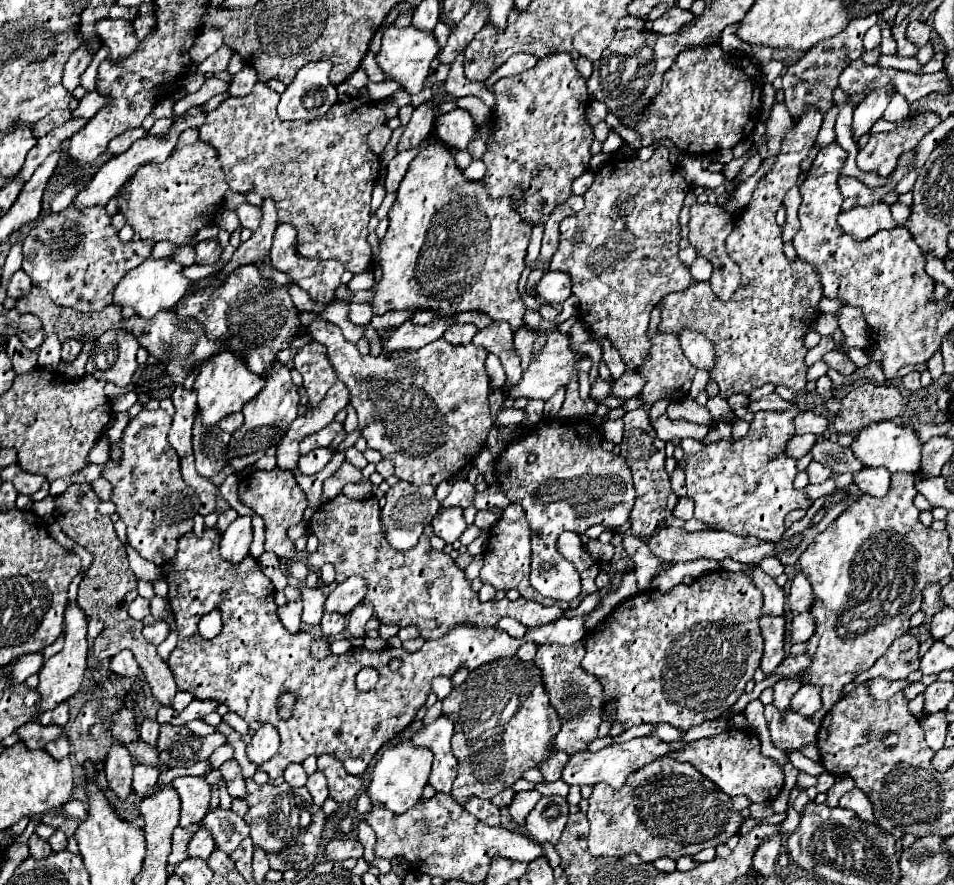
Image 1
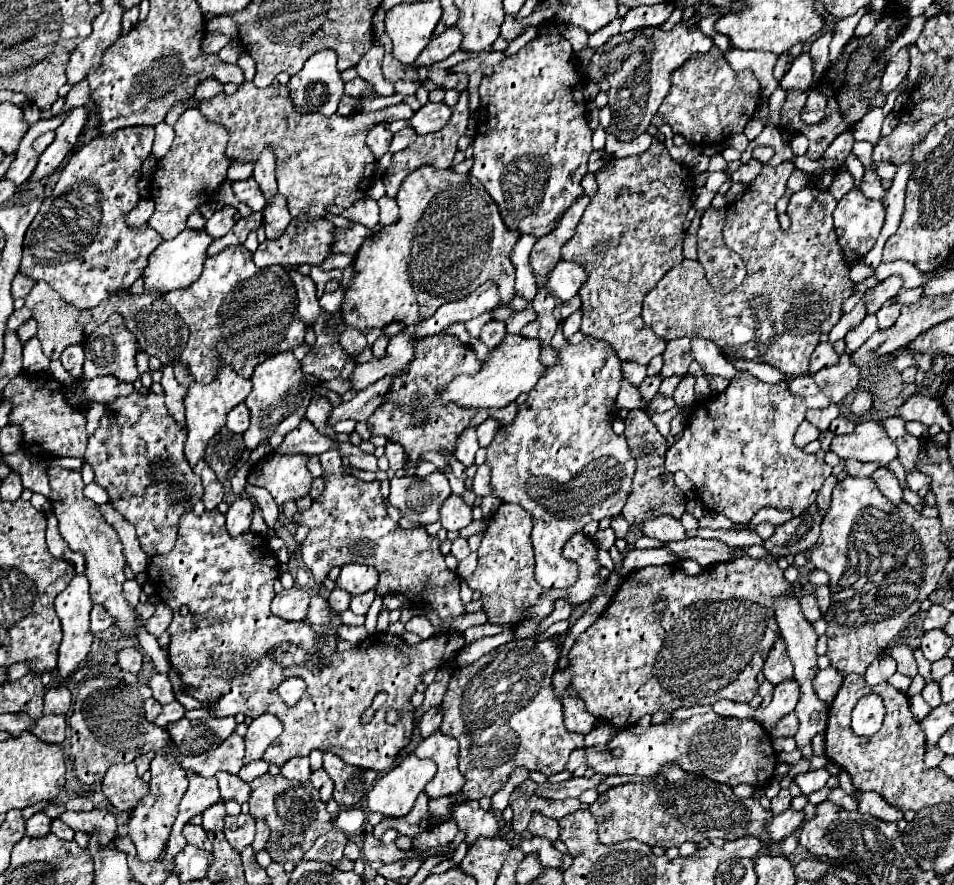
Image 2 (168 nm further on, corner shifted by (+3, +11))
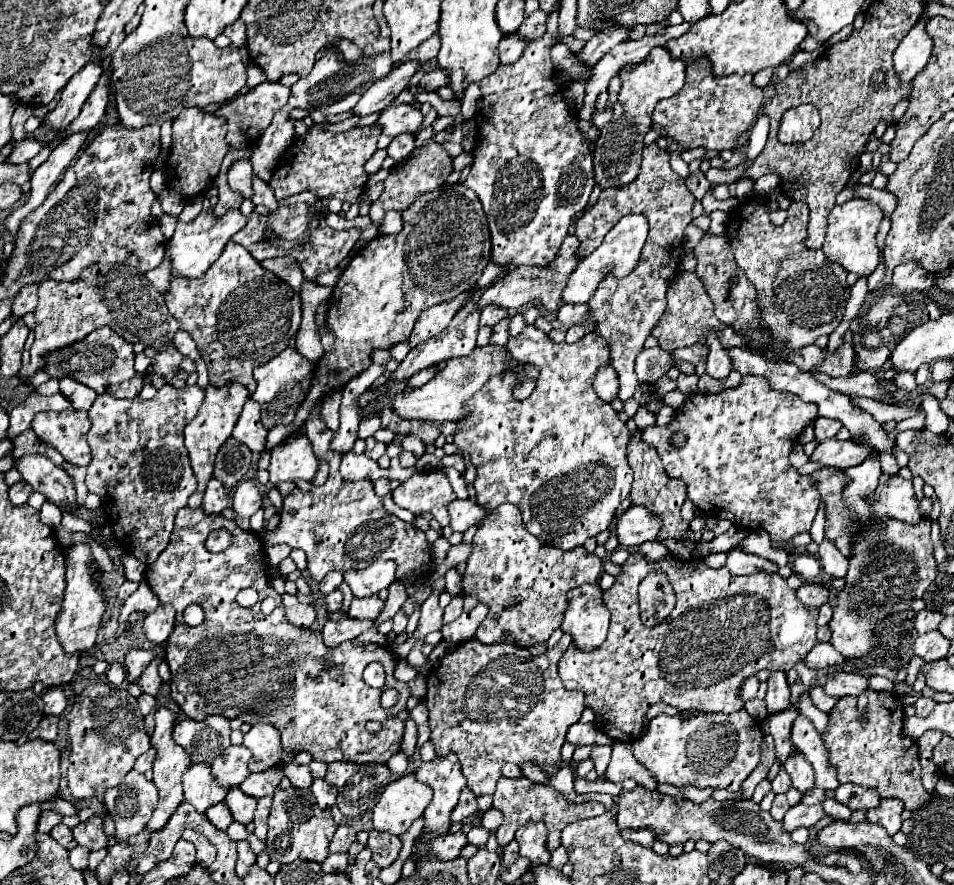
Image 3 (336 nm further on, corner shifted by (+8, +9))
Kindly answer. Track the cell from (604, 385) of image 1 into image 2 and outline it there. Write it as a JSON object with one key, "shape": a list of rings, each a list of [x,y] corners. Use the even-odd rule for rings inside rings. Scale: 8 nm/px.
{"shape":[[[587,338],[579,344],[569,344],[561,350],[555,350],[557,356],[559,356],[559,362],[555,366],[549,366],[543,380],[529,392],[527,396],[527,402],[521,404],[517,408],[517,416],[511,420],[511,422],[505,422],[499,426],[493,442],[487,446],[487,458],[485,458],[485,464],[491,468],[491,488],[493,488],[493,496],[499,498],[501,502],[509,502],[509,504],[519,504],[523,506],[525,510],[531,512],[533,516],[533,532],[531,532],[531,540],[533,540],[533,548],[535,548],[535,578],[537,582],[543,586],[543,588],[567,588],[575,582],[577,578],[577,568],[573,566],[571,560],[565,560],[561,555],[565,542],[581,532],[591,520],[599,522],[603,518],[613,518],[613,516],[619,516],[629,494],[631,494],[631,480],[633,480],[633,472],[635,472],[635,458],[631,456],[629,452],[629,446],[627,446],[627,440],[625,436],[617,436],[613,430],[611,430],[611,406],[615,404],[615,398],[617,398],[617,392],[619,392],[619,386],[621,386],[621,360],[619,356],[615,354],[615,350],[611,348],[611,344],[607,344],[605,340],[597,340],[597,338]]]}

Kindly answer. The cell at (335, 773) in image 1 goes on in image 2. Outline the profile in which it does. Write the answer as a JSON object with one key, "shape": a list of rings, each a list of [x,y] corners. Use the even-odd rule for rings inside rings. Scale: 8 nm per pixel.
{"shape":[[[331,752],[323,754],[323,768],[335,782],[333,798],[343,808],[355,808],[369,794],[377,780],[377,772],[349,766]]]}

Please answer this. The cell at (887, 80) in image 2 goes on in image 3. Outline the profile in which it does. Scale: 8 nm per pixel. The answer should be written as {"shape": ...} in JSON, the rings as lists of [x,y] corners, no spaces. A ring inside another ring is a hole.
{"shape":[[[918,20],[894,52],[894,70],[900,78],[900,84],[908,84],[928,62],[928,56],[932,52],[932,40],[926,34],[924,24],[924,20]]]}

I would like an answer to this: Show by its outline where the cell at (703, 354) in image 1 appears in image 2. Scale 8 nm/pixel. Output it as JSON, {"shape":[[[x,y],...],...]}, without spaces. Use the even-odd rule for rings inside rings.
{"shape":[[[693,338],[691,350],[693,350],[693,358],[703,368],[705,374],[723,376],[723,378],[731,380],[739,372],[739,370],[735,370],[733,364],[729,364],[727,358],[723,358],[721,350],[713,342],[707,342],[705,338]]]}

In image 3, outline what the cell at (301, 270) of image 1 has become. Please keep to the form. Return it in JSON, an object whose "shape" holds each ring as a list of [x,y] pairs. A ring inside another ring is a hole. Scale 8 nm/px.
{"shape":[[[254,176],[252,186],[254,186],[254,198],[252,198],[254,212],[264,214],[264,216],[272,216],[274,214],[274,208],[278,206],[278,200],[274,198],[274,192],[268,186],[268,182],[262,182],[260,178]]]}

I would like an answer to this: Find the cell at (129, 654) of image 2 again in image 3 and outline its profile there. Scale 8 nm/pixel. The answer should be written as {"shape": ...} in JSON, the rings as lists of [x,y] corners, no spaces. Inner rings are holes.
{"shape":[[[166,644],[156,646],[152,652],[144,652],[144,650],[130,650],[130,652],[126,654],[126,660],[124,660],[128,682],[138,680],[138,678],[140,678],[140,674],[144,672],[144,668],[150,664],[150,660],[152,660],[156,654],[160,654],[164,648],[166,648]]]}

